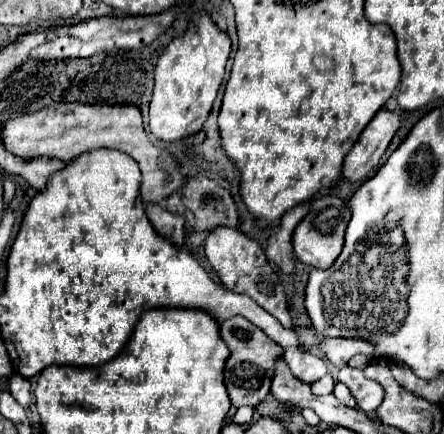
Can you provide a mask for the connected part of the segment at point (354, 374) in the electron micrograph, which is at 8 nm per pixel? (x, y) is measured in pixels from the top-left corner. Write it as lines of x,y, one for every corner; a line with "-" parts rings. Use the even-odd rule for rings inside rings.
345,365
339,369
337,379
351,389
353,397
357,399
359,409
365,413
375,411
379,407
379,403
383,401
383,387
379,383
367,379
361,369
353,369
353,367

